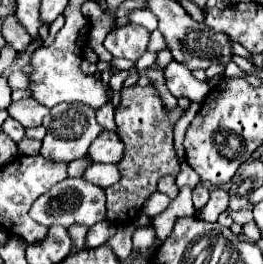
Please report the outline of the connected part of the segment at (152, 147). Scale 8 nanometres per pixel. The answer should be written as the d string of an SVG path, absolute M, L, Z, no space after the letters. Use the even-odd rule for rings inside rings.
M131 86L121 90L121 102L115 108L117 134L125 144L125 156L119 160L121 178L117 184L105 188L107 196L107 220L129 222L133 220L145 200L157 190L157 180L165 174L179 172L179 158L173 150L173 126L183 116L183 110L167 108L153 86Z

